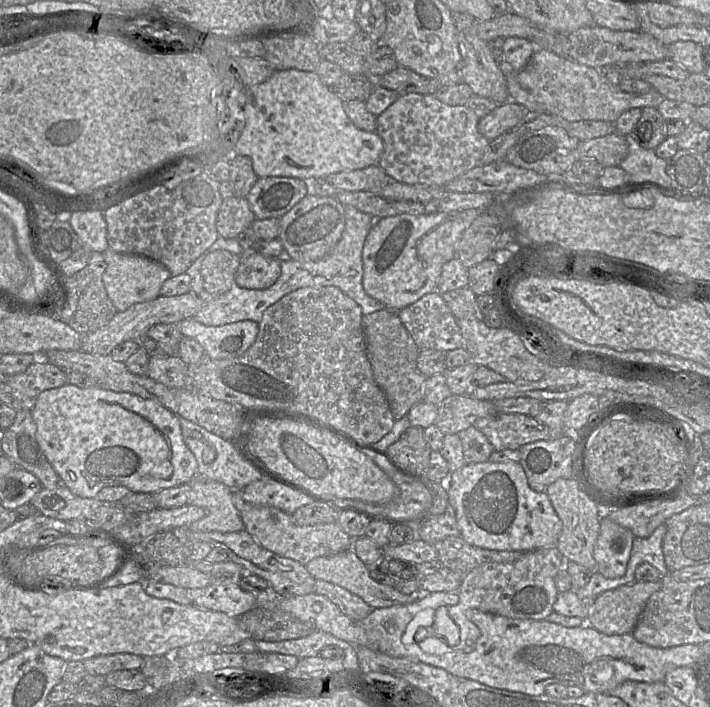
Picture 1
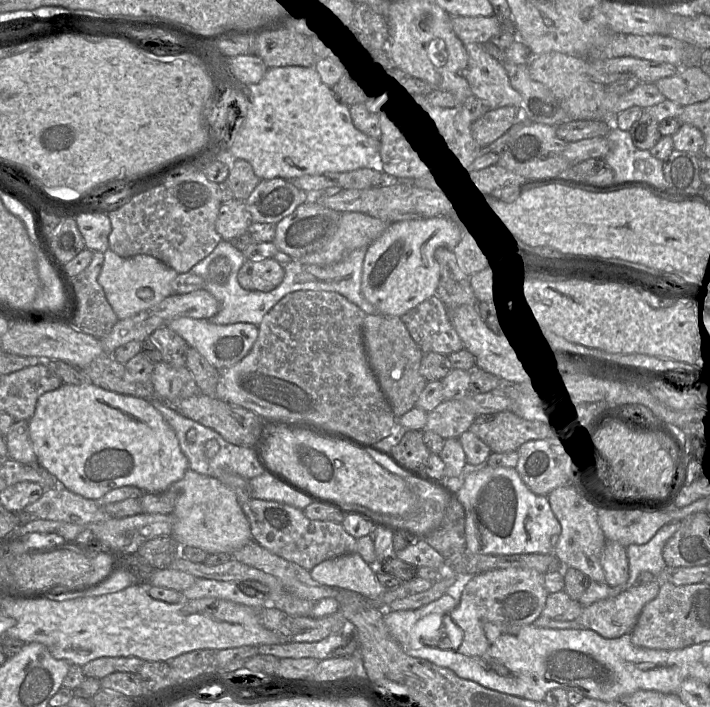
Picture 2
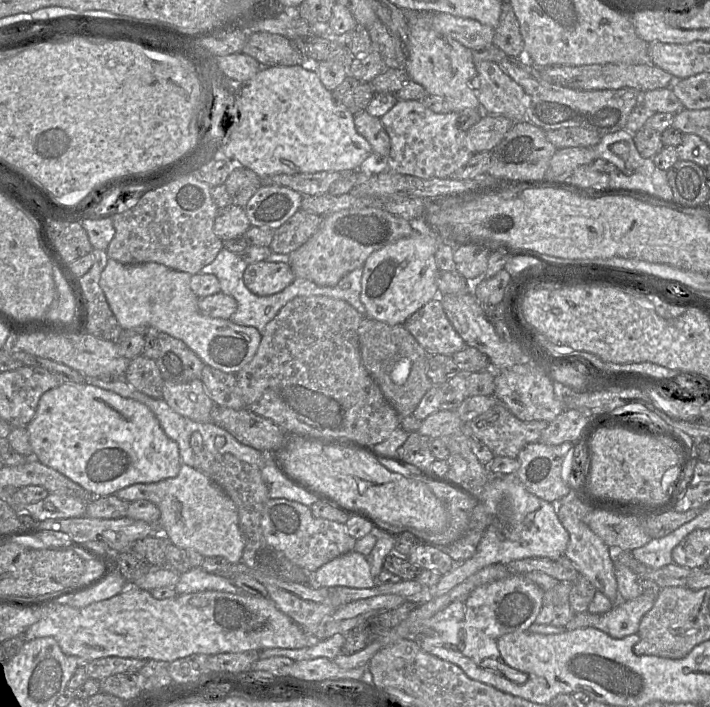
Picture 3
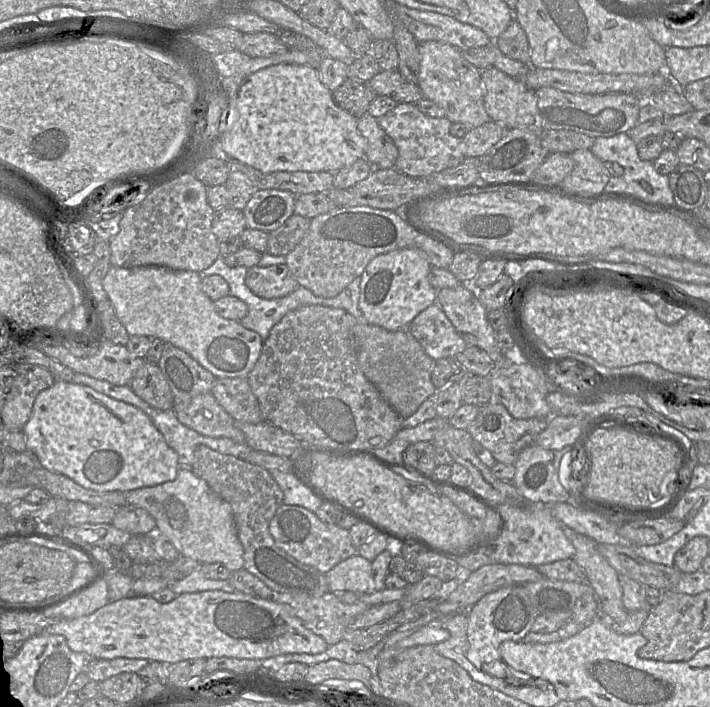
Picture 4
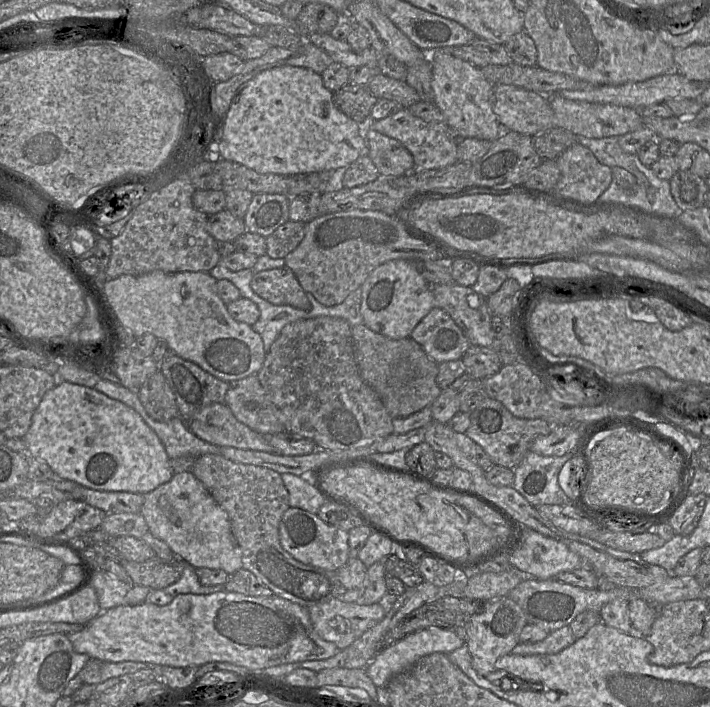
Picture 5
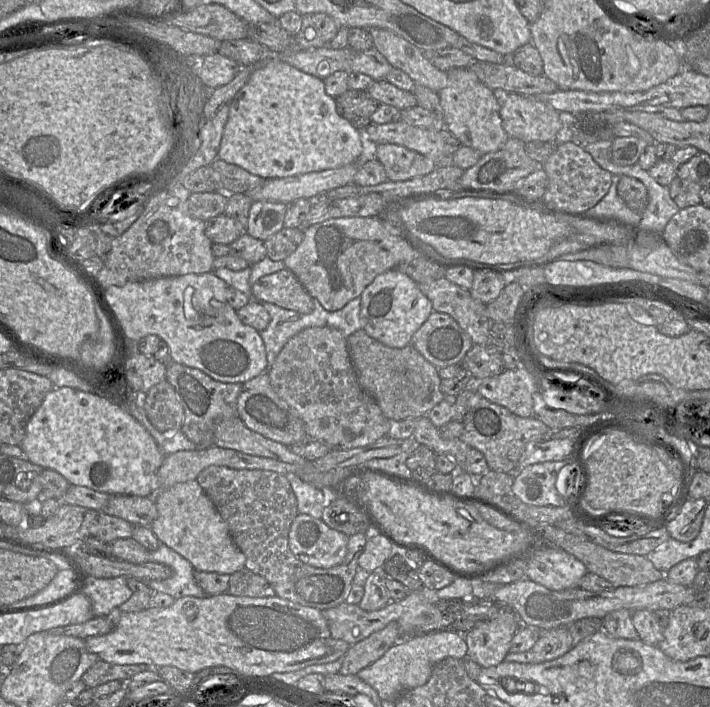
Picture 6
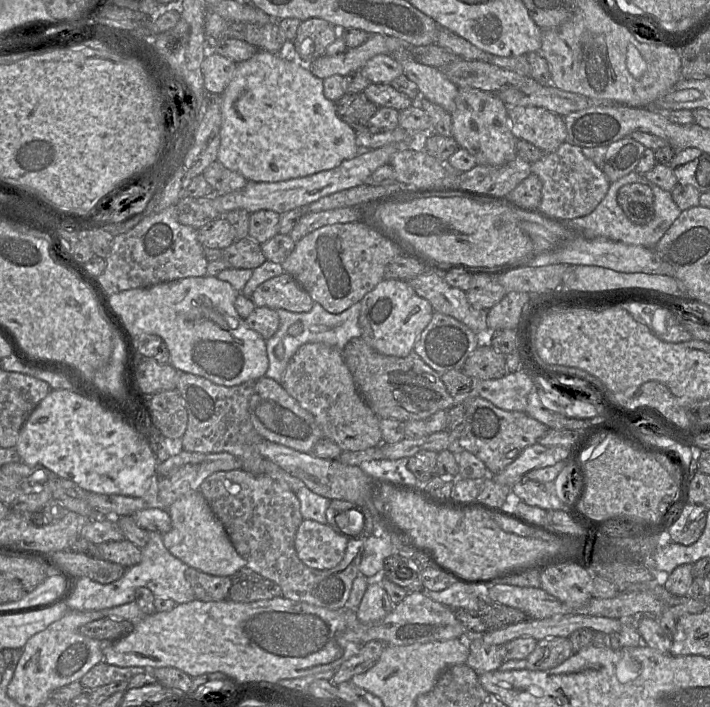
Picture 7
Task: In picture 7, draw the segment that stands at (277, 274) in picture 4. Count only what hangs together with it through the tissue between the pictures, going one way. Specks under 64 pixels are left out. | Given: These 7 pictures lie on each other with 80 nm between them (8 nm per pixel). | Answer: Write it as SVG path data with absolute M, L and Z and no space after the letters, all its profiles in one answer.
M287 273L260 284L250 299L256 307L267 307L275 311L284 309L293 313L309 312L314 304L310 295Z

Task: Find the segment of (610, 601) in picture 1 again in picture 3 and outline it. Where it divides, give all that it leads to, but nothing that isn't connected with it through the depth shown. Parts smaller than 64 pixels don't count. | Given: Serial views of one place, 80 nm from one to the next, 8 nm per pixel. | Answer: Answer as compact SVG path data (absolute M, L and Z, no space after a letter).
M642 594L629 601L619 601L604 614L592 614L589 611L576 614L566 626L546 627L534 625L528 631L537 634L560 634L579 628L596 628L614 639L637 634L641 619L653 607L656 599Z

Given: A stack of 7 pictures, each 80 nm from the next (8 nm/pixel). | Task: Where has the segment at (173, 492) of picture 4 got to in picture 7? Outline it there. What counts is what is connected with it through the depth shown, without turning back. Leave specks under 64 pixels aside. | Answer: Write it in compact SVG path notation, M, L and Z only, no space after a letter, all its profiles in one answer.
M199 490L177 499L167 512L172 528L169 532L161 534L162 541L167 550L187 566L209 575L229 577L246 566L246 560L238 554L223 524Z

